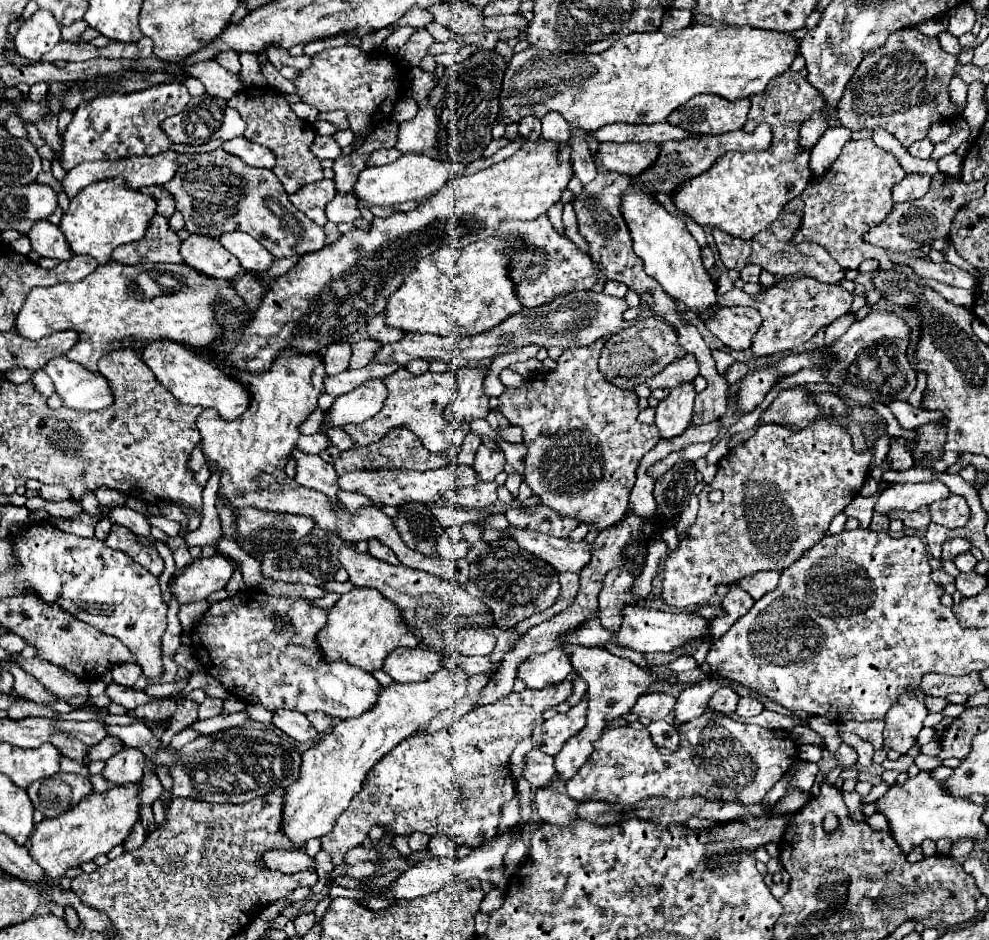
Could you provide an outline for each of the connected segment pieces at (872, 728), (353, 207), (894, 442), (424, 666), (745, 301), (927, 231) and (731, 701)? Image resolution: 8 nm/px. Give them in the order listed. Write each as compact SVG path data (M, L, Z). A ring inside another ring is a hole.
M842 721L838 723L840 731L850 731L856 733L860 739L870 741L874 749L882 749L882 729L884 721L868 721L868 723L858 723L858 721L848 721L846 727L842 727Z
M336 193L334 199L326 205L326 215L332 223L350 223L354 219L360 217L360 211L358 211L358 205L356 205L356 199L352 193Z
M891 438L890 450L888 452L888 462L894 471L905 471L912 467L912 454L916 448L914 440L905 438Z
M394 649L386 659L382 671L386 671L396 683L418 683L426 681L432 673L440 669L440 655L434 651Z
M734 287L718 299L718 309L722 309L724 305L752 305L752 307L756 307L756 295L746 295L742 289Z
M936 173L932 177L932 185L930 191L916 201L908 201L908 203L896 203L892 207L892 211L886 215L886 219L872 227L866 235L864 241L882 249L890 249L890 251L914 251L918 247L924 247L928 243L932 243L934 239L944 239L950 231L950 223L952 217L956 215L956 211L966 205L968 201L962 195L956 195L950 191L950 187L946 187L946 177L944 173Z
M722 687L722 689L718 689L718 691L712 695L712 699L710 699L710 709L724 711L724 713L736 711L738 699L740 699L740 697L738 697L730 687Z

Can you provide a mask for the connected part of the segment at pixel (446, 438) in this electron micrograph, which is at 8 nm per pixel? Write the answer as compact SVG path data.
M402 368L388 377L384 377L384 385L388 389L388 397L382 405L382 409L366 419L360 425L348 423L344 425L344 431L350 435L350 439L354 441L354 447L366 447L372 445L376 441L380 441L390 429L394 427L406 427L410 429L424 445L424 449L428 449L430 453L442 453L448 447L460 447L464 437L471 431L469 423L444 421L444 409L448 405L448 401L452 401L452 397L456 397L456 373L452 371L444 371L444 373L436 373L426 371L420 377L412 375L406 368Z

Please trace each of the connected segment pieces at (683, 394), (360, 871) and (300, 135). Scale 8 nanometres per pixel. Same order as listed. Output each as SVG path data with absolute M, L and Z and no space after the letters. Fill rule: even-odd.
M680 385L670 391L666 401L660 401L656 407L656 427L662 439L674 439L690 427L694 397L694 385Z
M361 862L355 865L346 865L342 863L341 866L336 867L330 875L329 881L340 874L349 874L354 878L363 878L372 876L377 869L377 866L372 862Z
M260 87L260 89L244 89L236 97L228 99L228 105L236 109L242 119L246 121L246 131L244 137L268 147L276 155L276 165L272 173L280 177L280 183L284 185L286 193L292 195L300 191L304 185L320 181L322 175L322 165L320 159L310 151L310 145L314 141L314 127L312 123L300 119L288 105L286 97L282 91L272 89L272 87Z

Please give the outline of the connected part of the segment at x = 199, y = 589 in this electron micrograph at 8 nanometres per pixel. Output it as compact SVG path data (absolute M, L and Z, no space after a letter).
M214 555L210 559L196 559L170 583L172 597L180 605L206 599L210 593L224 589L236 565L236 561L222 555Z

